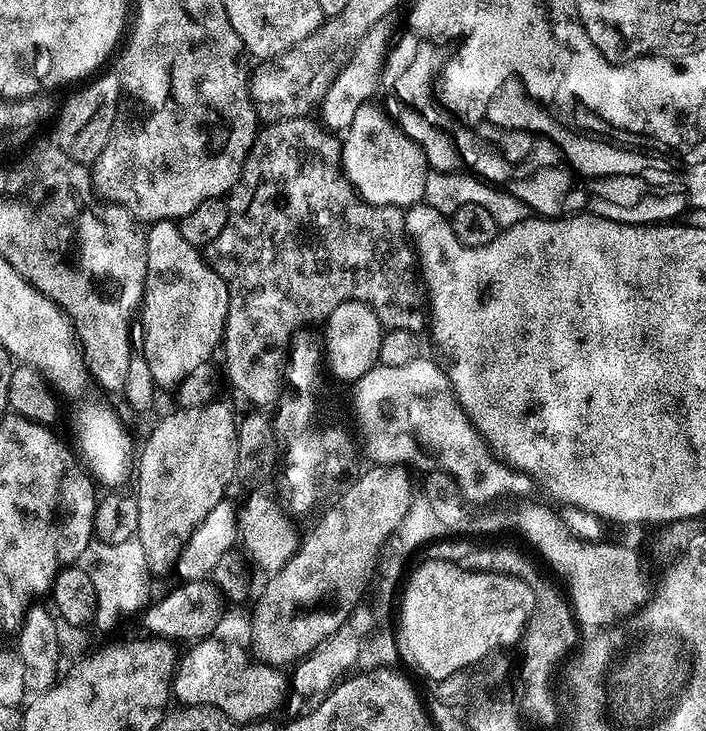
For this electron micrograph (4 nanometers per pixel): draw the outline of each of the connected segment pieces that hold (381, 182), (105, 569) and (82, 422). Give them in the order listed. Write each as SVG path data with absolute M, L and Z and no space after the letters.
M376 102L359 106L354 120L342 136L344 173L357 194L366 202L408 209L424 199L430 171L428 159L419 145L401 130L399 124Z
M132 537L122 544L108 545L107 543L93 540L88 543L86 549L76 563L90 584L94 587L96 598L96 615L94 626L104 632L116 629L126 618L143 613L151 603L152 590L150 582L152 575L146 566L146 554L143 553L142 542Z
M81 395L80 408L70 414L72 432L76 435L75 451L85 469L90 473L93 481L105 489L116 490L133 479L134 476L134 448L132 452L132 436L124 429L125 421L116 412L111 403L103 404L92 396Z

